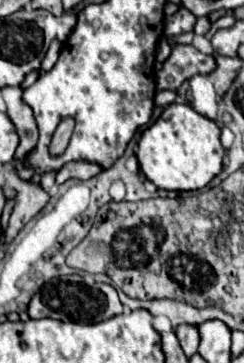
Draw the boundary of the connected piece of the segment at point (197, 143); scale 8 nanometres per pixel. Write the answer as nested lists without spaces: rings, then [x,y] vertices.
[[[170,103],[162,115],[142,133],[136,151],[140,171],[158,189],[166,191],[202,189],[222,171],[224,155],[226,151],[220,141],[220,127],[212,119],[200,115],[188,103]]]

